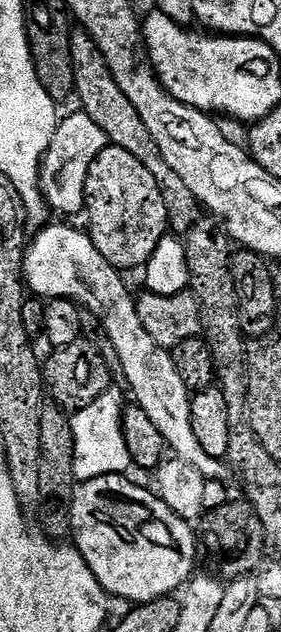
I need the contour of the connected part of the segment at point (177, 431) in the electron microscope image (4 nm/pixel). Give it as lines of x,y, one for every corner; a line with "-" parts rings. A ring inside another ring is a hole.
52,223
40,229
35,237
23,261
23,278
27,288
42,296
42,299
68,298
97,316
122,362
129,392
134,392
133,400
151,417
152,423
160,427
160,435
164,435
169,452
177,460
192,463
192,467
196,467
196,471
200,471
206,480
226,481
227,462
208,455
208,451
204,451
196,440
190,414
192,392
184,385
171,352
157,345
144,330
137,300
126,285
121,270
104,259
85,230

